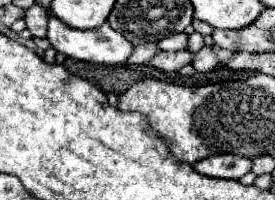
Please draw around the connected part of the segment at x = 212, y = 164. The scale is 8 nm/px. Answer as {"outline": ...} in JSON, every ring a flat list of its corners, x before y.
{"outline":[[216,154,208,156,206,160,198,160,198,164,194,164,194,170,212,178,240,180,246,172,252,170,252,158,238,154]]}

